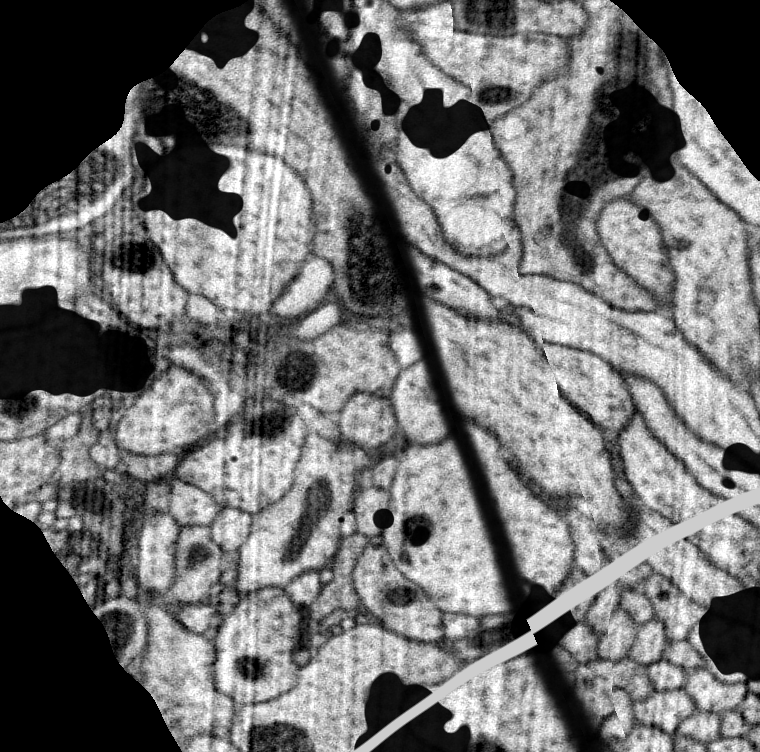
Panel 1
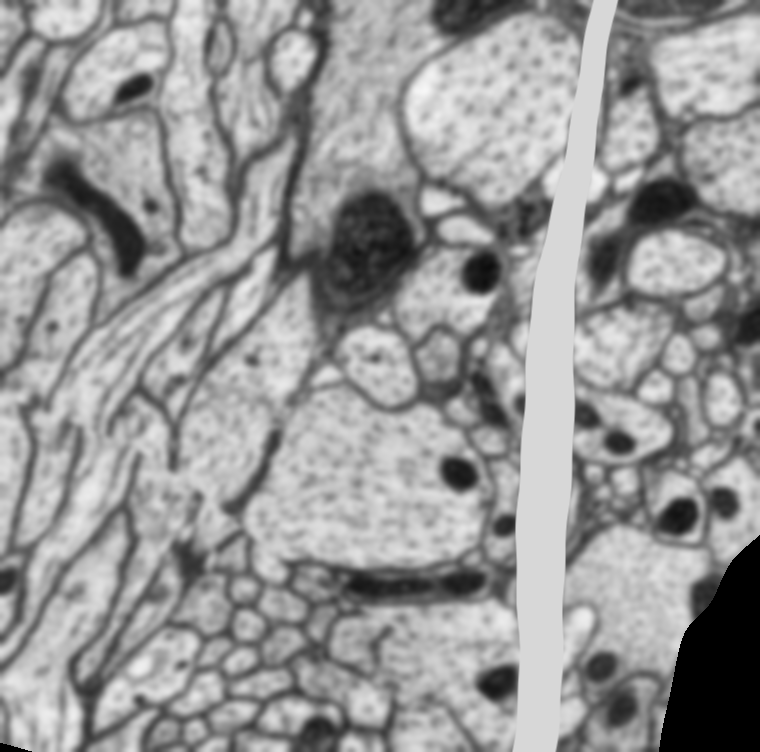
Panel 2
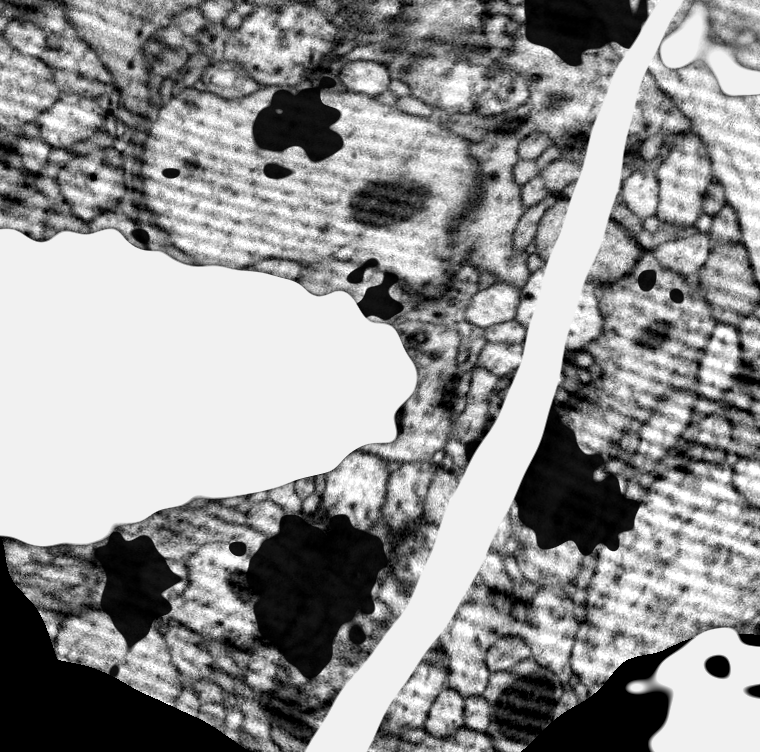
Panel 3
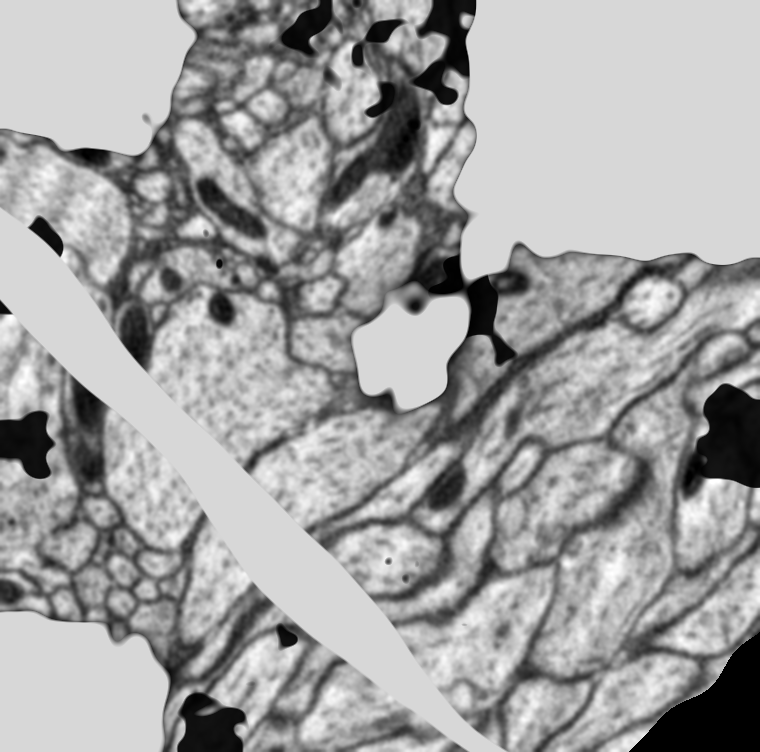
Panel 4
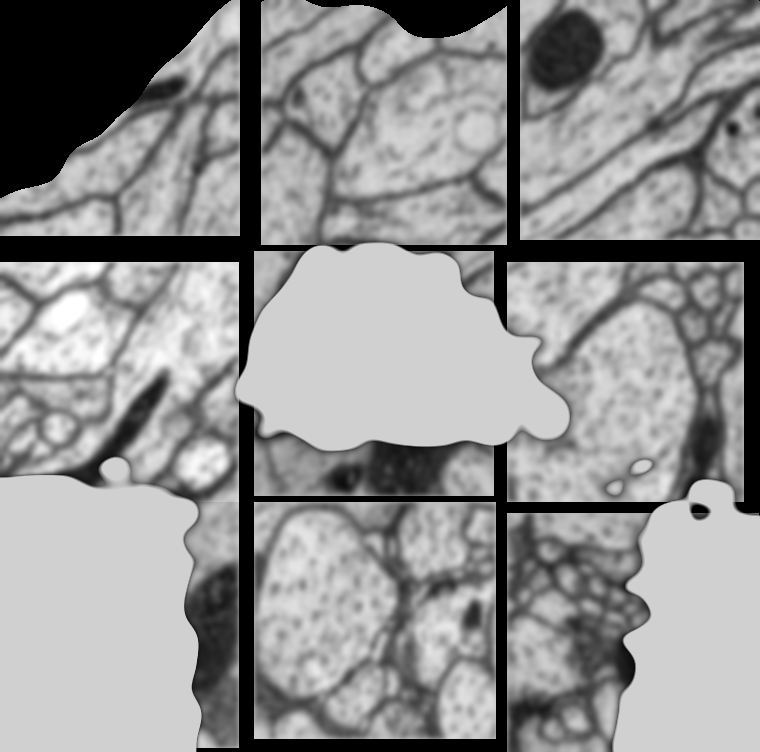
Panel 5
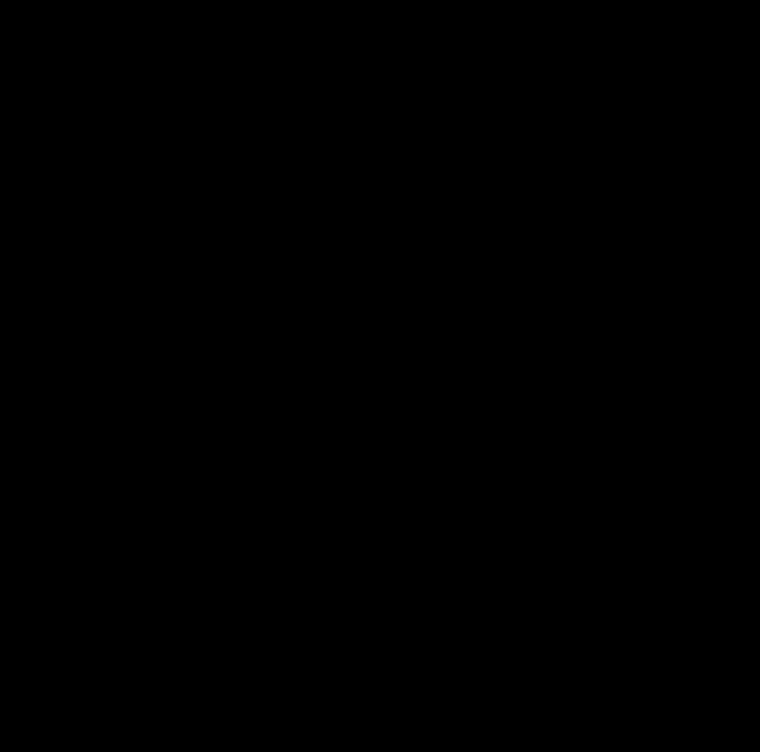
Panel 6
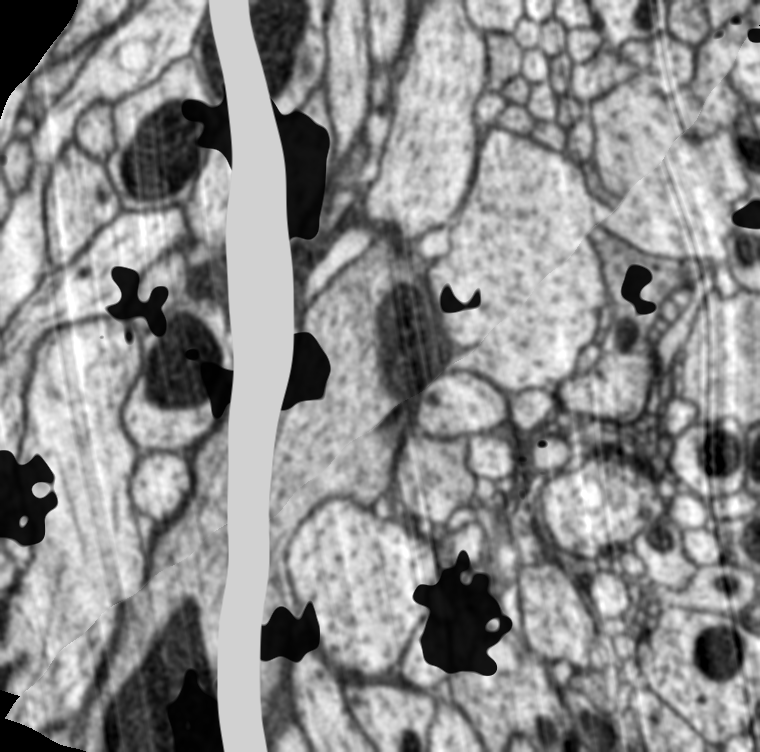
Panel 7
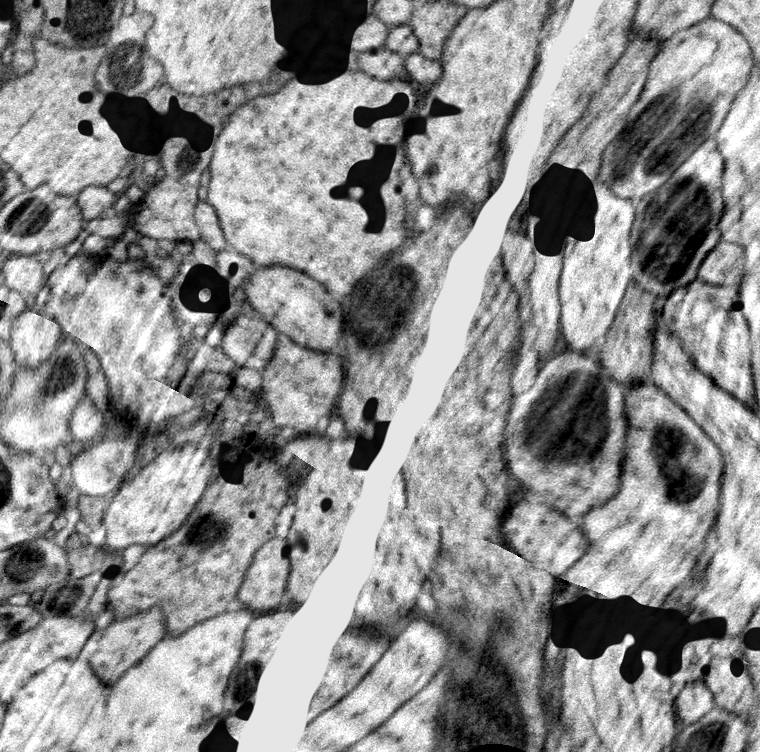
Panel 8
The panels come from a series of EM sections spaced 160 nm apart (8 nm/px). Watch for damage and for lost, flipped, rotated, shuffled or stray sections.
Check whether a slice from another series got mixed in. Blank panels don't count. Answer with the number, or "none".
3

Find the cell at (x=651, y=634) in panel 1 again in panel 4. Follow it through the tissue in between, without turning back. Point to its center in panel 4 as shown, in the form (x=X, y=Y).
(x=120, y=603)

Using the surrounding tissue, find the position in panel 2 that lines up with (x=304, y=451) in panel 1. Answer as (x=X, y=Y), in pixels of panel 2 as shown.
(x=508, y=346)

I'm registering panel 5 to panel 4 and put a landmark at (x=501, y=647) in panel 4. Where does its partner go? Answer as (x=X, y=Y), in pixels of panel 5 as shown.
(x=372, y=147)

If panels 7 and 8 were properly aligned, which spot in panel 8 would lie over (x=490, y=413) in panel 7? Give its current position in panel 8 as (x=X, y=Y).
(x=277, y=306)

